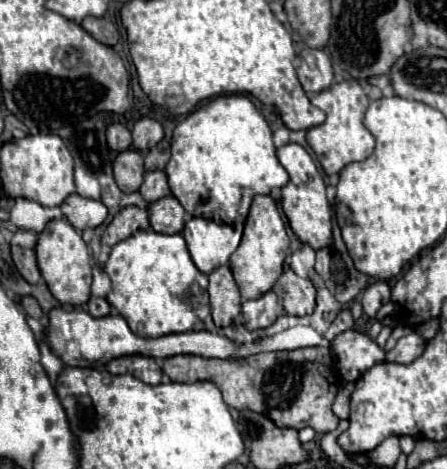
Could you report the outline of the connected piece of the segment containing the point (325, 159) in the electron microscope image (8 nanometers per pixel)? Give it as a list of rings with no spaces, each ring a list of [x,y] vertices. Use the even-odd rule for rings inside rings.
[[[345,80],[345,82],[335,82],[327,90],[315,94],[311,98],[311,104],[321,108],[327,114],[327,120],[319,124],[317,128],[307,130],[307,142],[317,154],[323,170],[327,174],[339,174],[343,166],[355,160],[365,160],[373,148],[375,148],[375,138],[373,134],[363,126],[363,116],[369,106],[369,98],[361,84],[357,80]]]

